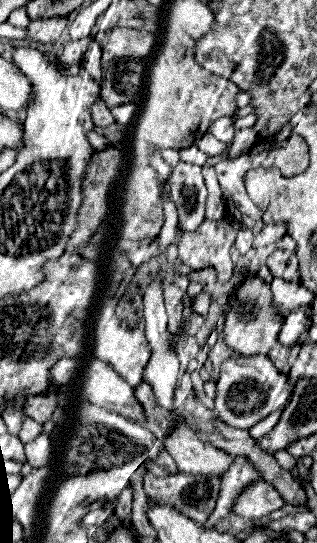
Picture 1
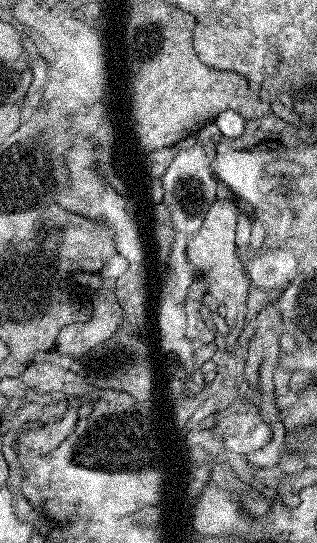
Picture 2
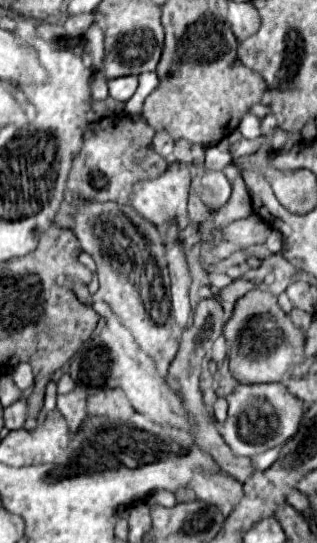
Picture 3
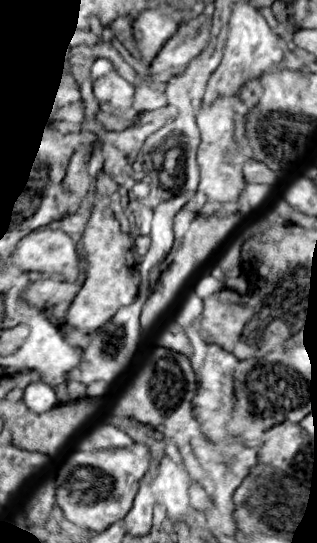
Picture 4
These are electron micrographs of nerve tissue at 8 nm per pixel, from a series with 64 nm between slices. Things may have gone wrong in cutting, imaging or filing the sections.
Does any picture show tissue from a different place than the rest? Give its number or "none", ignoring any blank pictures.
none

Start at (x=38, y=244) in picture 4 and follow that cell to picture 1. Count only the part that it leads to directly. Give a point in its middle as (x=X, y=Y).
(x=268, y=235)

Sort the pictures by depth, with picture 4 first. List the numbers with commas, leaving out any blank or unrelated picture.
4, 2, 1, 3

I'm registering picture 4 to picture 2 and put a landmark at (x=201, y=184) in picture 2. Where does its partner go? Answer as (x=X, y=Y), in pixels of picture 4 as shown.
(x=98, y=348)

